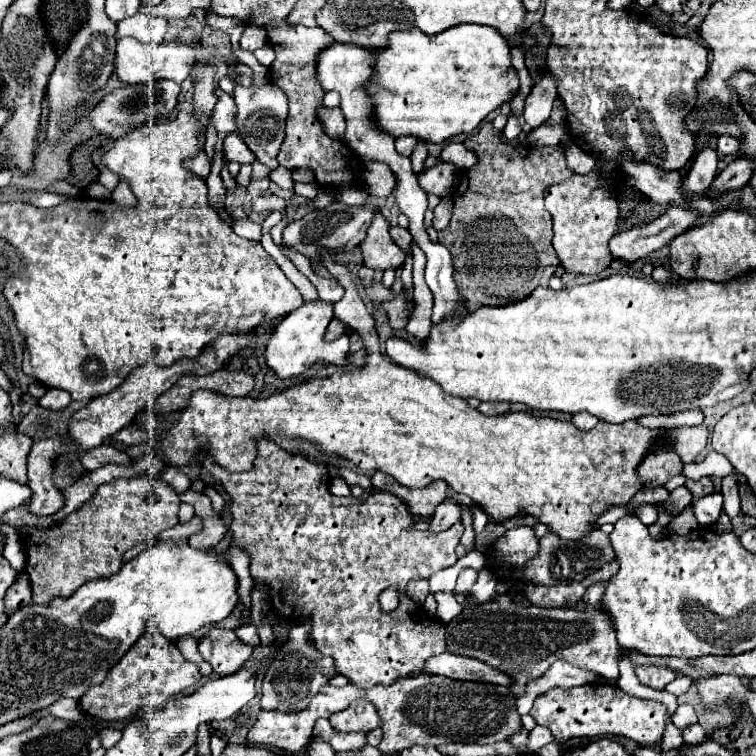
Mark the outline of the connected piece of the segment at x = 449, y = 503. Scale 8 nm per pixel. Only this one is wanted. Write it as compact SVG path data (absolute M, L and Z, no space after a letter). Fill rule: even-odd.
M447 497L445 501L441 501L435 509L435 515L431 519L431 527L429 531L445 531L449 529L453 523L457 523L461 519L461 503L457 503L453 497Z

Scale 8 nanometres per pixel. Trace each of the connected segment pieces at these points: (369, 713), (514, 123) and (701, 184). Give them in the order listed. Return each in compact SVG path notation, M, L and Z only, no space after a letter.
M355 701L347 709L329 717L331 725L341 733L355 733L355 731L371 731L379 727L377 709L367 701Z
M509 115L509 121L507 121L503 133L505 133L505 137L507 137L509 141L515 141L515 139L519 137L519 133L521 133L521 125L519 125L519 119L517 119L515 115Z
M703 149L695 157L695 161L683 181L685 195L689 197L695 193L705 193L709 189L709 185L713 183L715 175L717 175L717 153L713 149Z

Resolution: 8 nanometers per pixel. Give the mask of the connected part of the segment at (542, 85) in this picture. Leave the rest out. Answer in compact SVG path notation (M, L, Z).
M547 71L547 73L543 73L541 81L531 87L531 95L525 99L523 119L525 119L533 129L539 127L539 125L549 117L555 99L557 99L555 77Z

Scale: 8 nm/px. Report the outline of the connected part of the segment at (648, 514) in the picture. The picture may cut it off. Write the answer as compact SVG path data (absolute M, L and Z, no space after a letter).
M650 503L639 504L631 513L635 513L645 525L651 525L657 520L657 510Z

